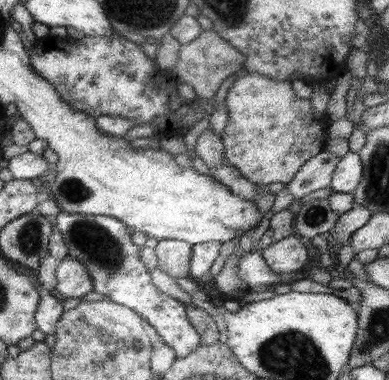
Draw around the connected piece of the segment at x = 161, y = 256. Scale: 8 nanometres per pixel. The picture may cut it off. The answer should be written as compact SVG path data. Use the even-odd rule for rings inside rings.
M161 240L152 249L159 271L174 279L186 276L192 254L191 244L179 240Z

